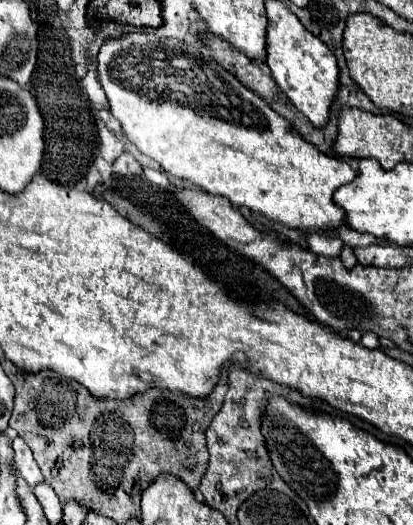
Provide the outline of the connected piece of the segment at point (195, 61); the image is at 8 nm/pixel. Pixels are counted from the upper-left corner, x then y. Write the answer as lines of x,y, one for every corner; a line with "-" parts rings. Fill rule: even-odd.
131,33
131,35
125,35
121,39
111,39
107,41
101,51
99,51
99,67
97,67
97,77
99,77
99,83
109,99
109,105
111,105
111,115
117,117
123,125
123,131
129,135
131,143
147,157
155,159
157,163
161,163
161,167
171,173
173,177
177,179
183,179
183,181
189,181
193,183
195,187
199,187
201,191
207,191
211,195
223,195
231,201
231,205
235,207
249,207
251,211
259,211
263,213
265,217
273,219
273,221
279,221
283,225
289,225
289,227
295,227
299,231
329,231
329,229
335,229
339,225
343,225
343,211
333,203
333,193
339,185
345,185
349,181
355,179
357,171
349,167
349,163
341,161
341,159
335,159
335,157
329,157
321,151
317,151
313,145
309,145
307,141
303,141
289,125
289,121
285,117
281,117
279,113
273,111
271,105
267,105
265,99
259,99
259,95
255,95
249,87
245,87
235,75
231,75
227,69
219,67
219,63
215,63
215,59
211,59
211,55
207,55
207,51
203,51
201,47
193,47
193,45
187,45
185,41
179,41
179,39
163,39
163,37
155,37
153,33

